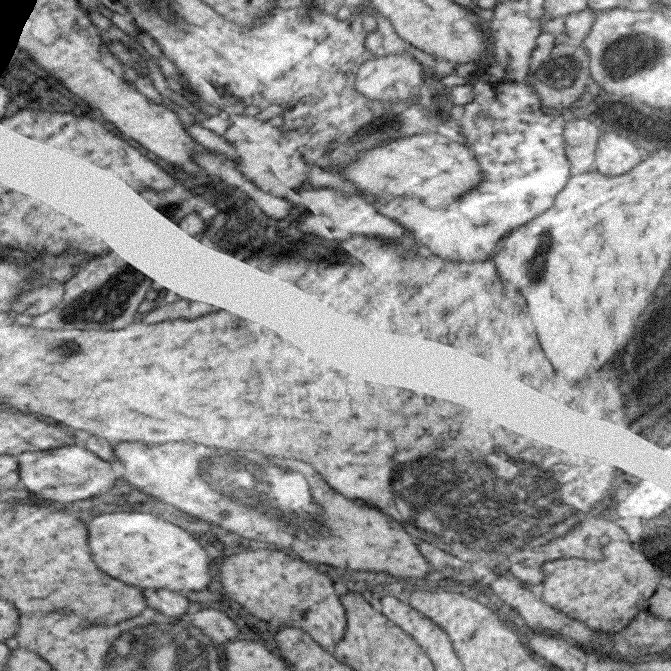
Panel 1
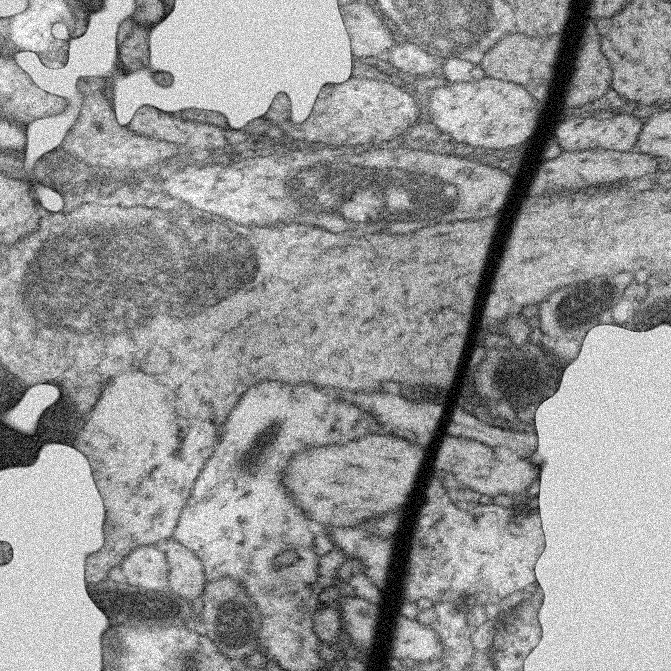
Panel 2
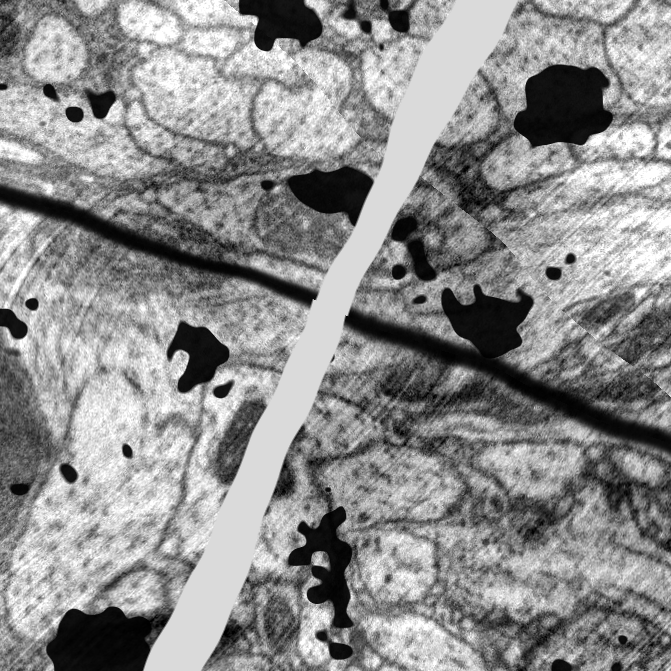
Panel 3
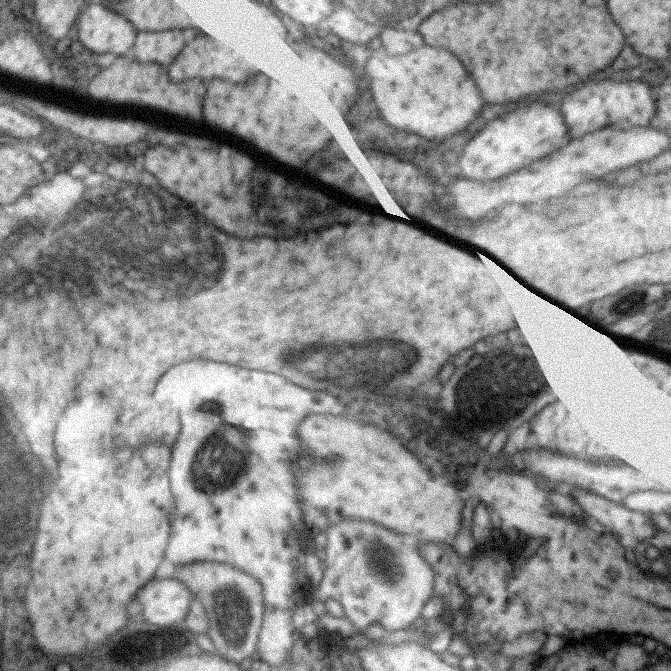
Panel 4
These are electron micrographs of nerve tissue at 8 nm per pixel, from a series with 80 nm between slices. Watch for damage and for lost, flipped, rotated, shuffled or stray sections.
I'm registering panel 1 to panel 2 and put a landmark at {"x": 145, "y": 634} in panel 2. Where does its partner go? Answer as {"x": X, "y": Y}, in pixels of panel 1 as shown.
{"x": 640, "y": 90}

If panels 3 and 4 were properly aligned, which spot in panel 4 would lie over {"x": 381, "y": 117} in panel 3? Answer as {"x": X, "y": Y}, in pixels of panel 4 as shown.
{"x": 398, "y": 128}

